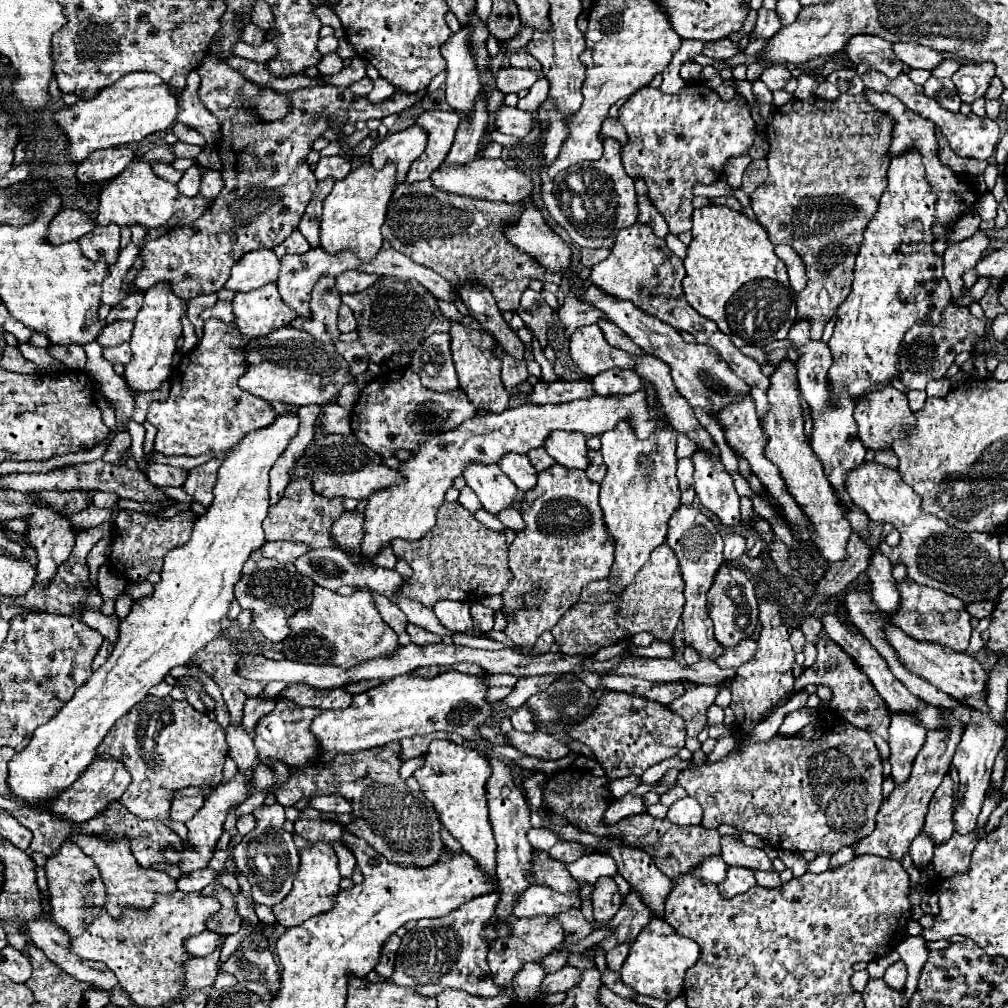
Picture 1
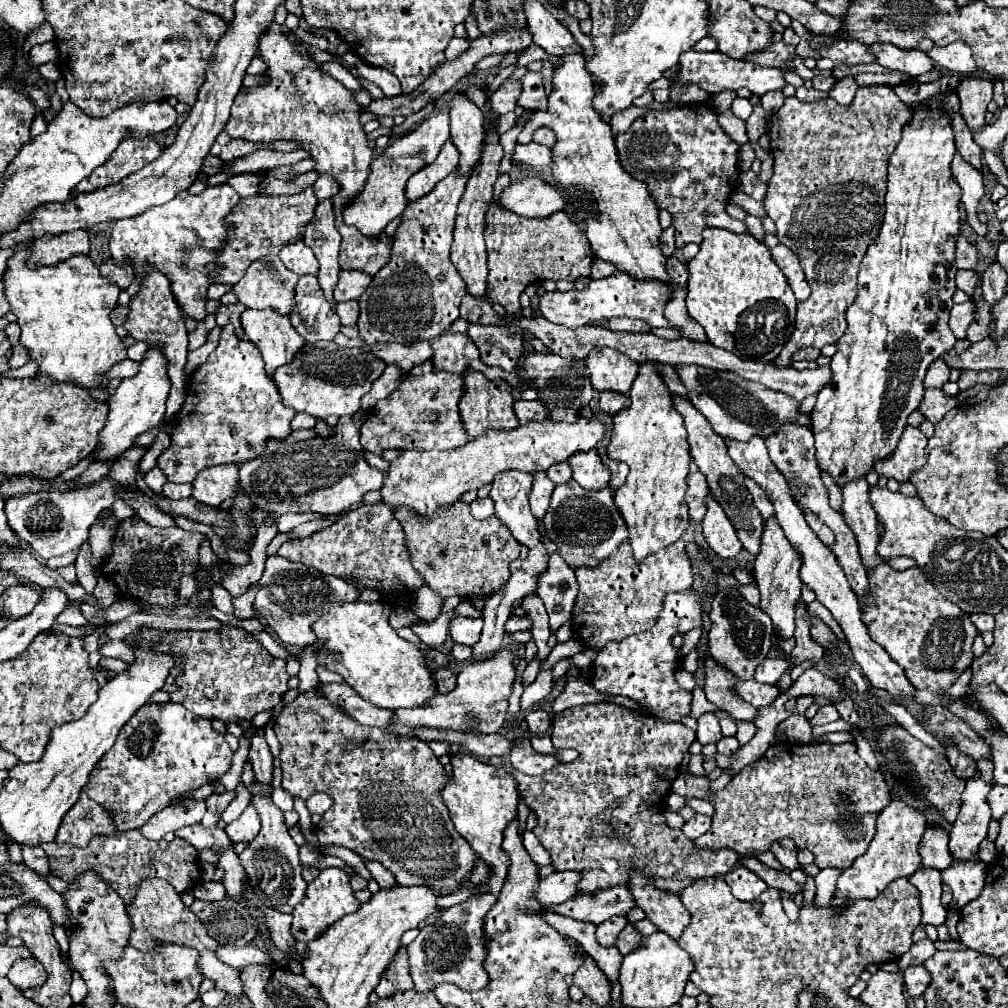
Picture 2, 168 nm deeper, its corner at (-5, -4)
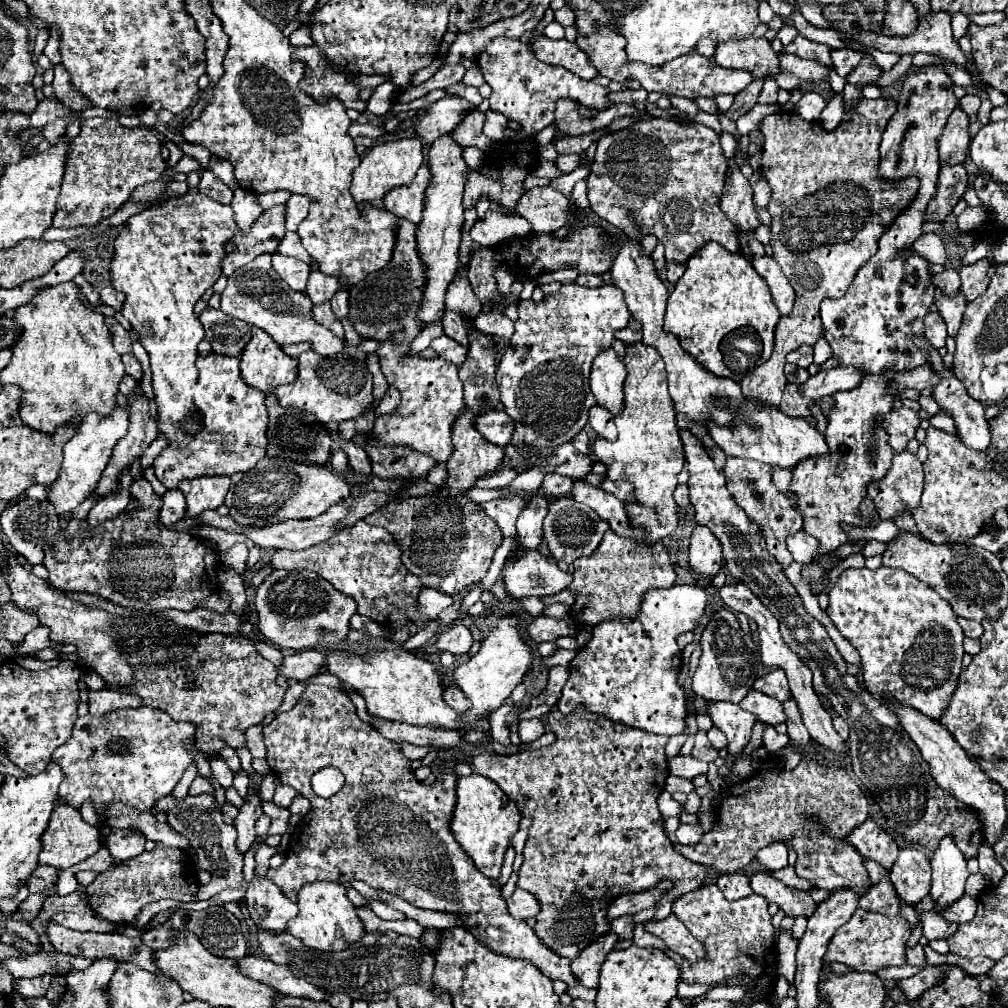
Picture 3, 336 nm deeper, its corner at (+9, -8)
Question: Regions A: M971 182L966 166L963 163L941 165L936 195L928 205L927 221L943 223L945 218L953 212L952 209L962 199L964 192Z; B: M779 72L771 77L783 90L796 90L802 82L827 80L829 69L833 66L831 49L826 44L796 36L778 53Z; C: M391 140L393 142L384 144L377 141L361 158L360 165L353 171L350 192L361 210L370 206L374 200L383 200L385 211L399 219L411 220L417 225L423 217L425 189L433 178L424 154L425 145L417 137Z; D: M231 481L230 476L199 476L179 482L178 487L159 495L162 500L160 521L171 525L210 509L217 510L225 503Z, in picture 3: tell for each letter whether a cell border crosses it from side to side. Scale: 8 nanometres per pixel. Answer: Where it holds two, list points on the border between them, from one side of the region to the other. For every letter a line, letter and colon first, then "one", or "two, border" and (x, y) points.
A: one
B: two, border (783, 51), (795, 54), (801, 58), (812, 59), (828, 69)
C: two, border (425, 159), (409, 183), (394, 187), (383, 199)
D: two, border (178, 487), (177, 489), (185, 500), (185, 517)

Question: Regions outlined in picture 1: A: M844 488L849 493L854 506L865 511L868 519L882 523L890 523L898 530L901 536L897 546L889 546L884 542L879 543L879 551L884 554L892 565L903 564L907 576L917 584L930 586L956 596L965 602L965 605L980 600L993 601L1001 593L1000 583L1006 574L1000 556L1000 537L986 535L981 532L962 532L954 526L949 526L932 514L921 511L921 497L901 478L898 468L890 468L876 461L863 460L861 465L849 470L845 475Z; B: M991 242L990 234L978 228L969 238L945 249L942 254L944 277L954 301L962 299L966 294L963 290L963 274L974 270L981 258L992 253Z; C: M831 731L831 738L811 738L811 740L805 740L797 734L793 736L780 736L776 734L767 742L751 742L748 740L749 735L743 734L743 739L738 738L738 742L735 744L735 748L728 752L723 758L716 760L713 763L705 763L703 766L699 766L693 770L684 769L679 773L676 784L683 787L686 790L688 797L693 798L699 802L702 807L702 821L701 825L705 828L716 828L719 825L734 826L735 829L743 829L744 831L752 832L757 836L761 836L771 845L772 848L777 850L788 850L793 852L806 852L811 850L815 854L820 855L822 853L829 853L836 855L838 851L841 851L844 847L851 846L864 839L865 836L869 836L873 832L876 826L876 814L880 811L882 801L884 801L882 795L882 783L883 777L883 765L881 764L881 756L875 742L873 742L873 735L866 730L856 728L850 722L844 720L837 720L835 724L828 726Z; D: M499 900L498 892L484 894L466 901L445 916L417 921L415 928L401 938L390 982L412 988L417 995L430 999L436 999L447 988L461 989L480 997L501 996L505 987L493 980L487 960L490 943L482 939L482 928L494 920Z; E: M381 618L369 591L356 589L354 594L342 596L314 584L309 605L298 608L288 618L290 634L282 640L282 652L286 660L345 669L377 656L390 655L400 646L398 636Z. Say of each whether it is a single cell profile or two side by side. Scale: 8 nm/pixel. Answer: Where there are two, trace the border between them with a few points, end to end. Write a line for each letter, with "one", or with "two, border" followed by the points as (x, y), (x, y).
A: one
B: one
C: one
D: one
E: one

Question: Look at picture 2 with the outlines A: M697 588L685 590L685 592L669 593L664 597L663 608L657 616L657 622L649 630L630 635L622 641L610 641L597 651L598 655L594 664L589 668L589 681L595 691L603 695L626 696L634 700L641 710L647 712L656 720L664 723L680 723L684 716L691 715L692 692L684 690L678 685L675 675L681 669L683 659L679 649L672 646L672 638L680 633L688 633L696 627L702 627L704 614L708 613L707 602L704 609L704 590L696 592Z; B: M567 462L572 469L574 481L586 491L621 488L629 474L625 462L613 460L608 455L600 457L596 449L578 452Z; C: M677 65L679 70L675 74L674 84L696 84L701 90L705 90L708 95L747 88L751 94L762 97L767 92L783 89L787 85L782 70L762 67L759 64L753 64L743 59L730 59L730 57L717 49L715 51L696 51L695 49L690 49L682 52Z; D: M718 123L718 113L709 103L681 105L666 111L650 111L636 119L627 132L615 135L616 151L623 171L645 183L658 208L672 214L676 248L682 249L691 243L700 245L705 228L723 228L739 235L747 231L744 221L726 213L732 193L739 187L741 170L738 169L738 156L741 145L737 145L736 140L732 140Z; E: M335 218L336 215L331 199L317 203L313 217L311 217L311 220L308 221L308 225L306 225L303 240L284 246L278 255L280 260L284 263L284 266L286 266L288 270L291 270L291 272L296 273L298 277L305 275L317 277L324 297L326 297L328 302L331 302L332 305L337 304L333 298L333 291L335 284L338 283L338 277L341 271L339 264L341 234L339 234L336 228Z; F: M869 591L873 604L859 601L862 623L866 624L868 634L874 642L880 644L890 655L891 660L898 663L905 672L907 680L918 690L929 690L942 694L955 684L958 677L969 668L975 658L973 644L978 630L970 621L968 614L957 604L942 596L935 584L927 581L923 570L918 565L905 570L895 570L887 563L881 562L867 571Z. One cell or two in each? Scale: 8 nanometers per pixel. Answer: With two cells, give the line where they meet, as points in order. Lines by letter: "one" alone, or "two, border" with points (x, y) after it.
A: one
B: two, border (601, 457), (602, 463), (610, 473), (609, 483), (611, 488)
C: one
D: one
E: two, border (303, 240), (317, 259), (317, 277)
F: one

